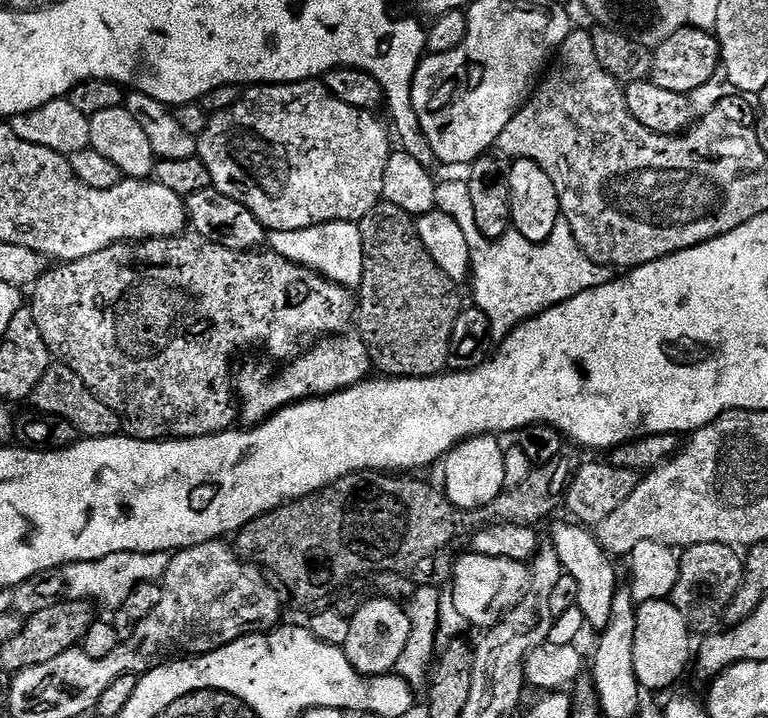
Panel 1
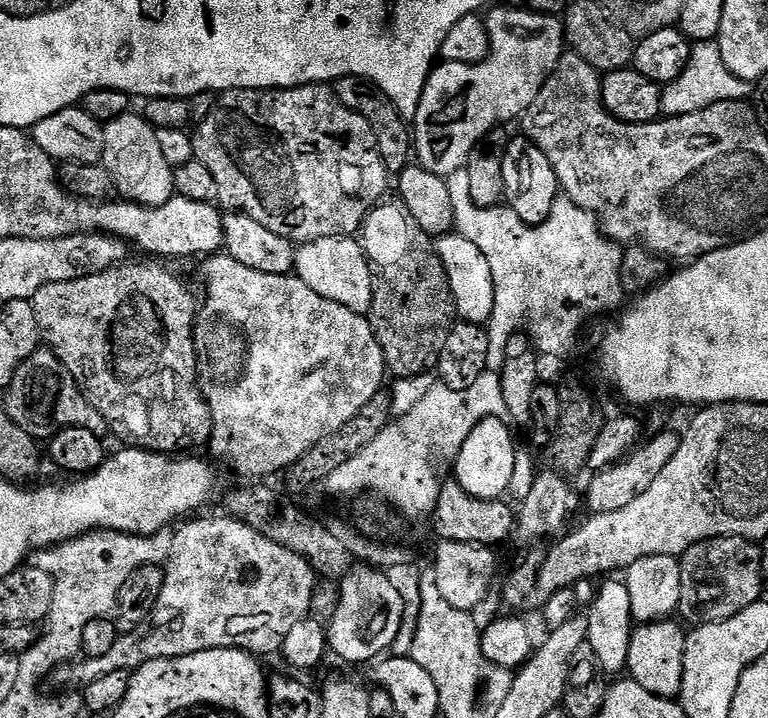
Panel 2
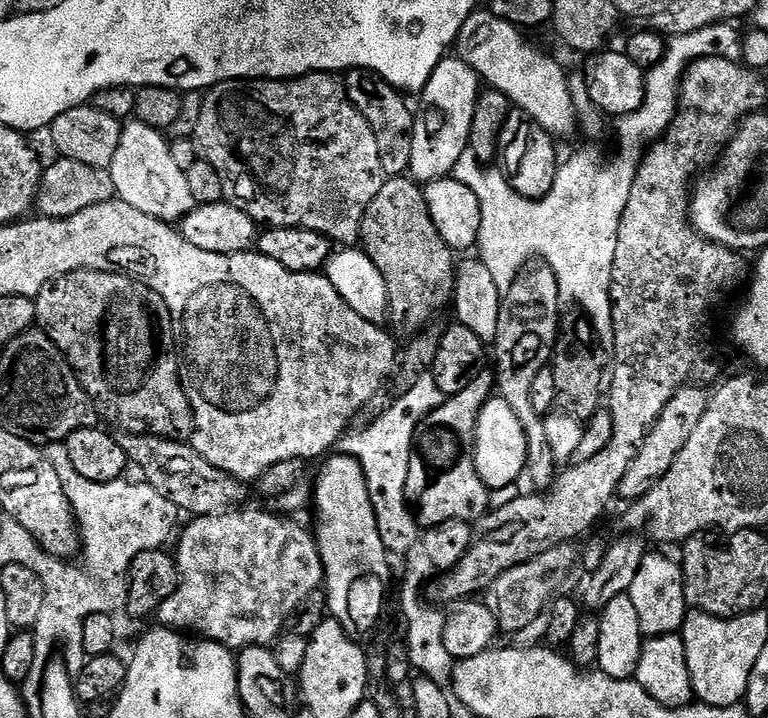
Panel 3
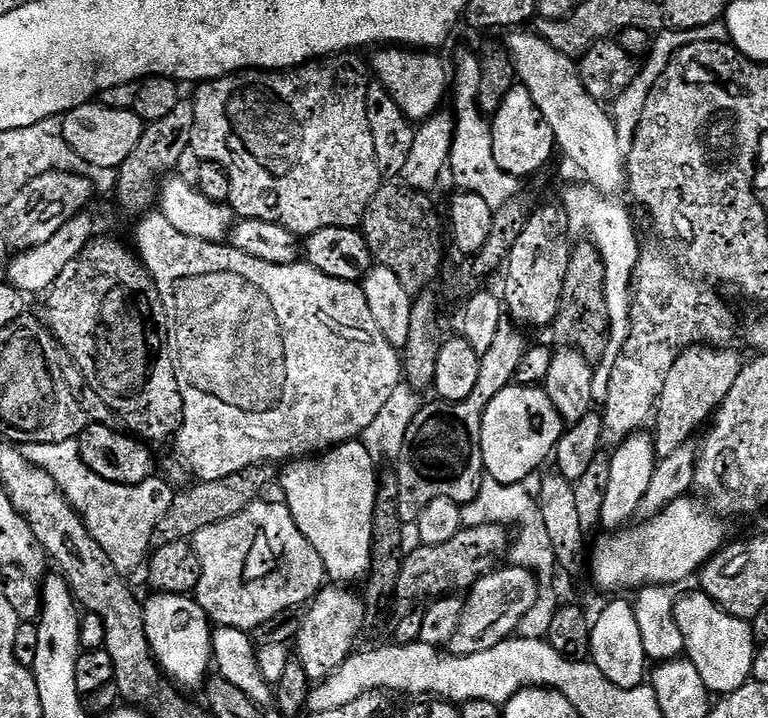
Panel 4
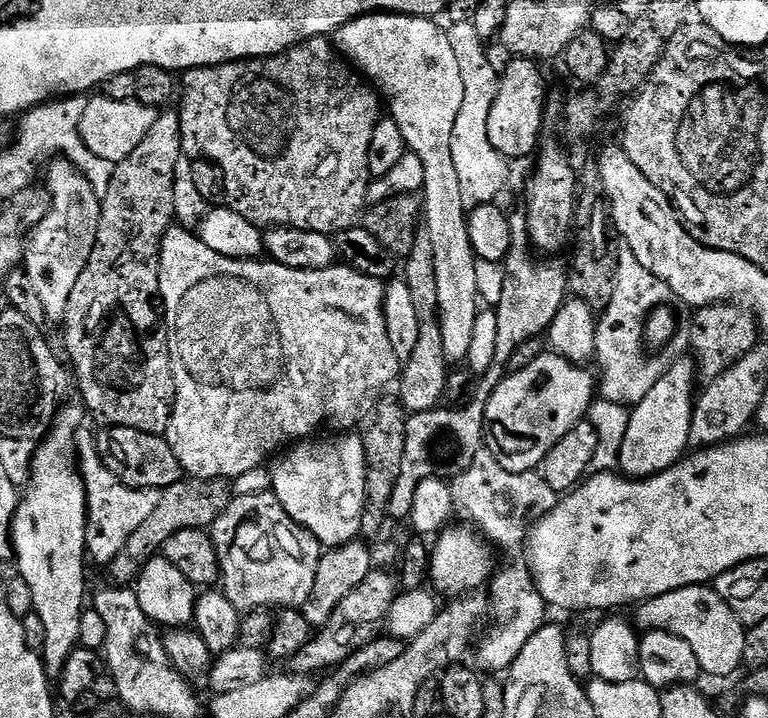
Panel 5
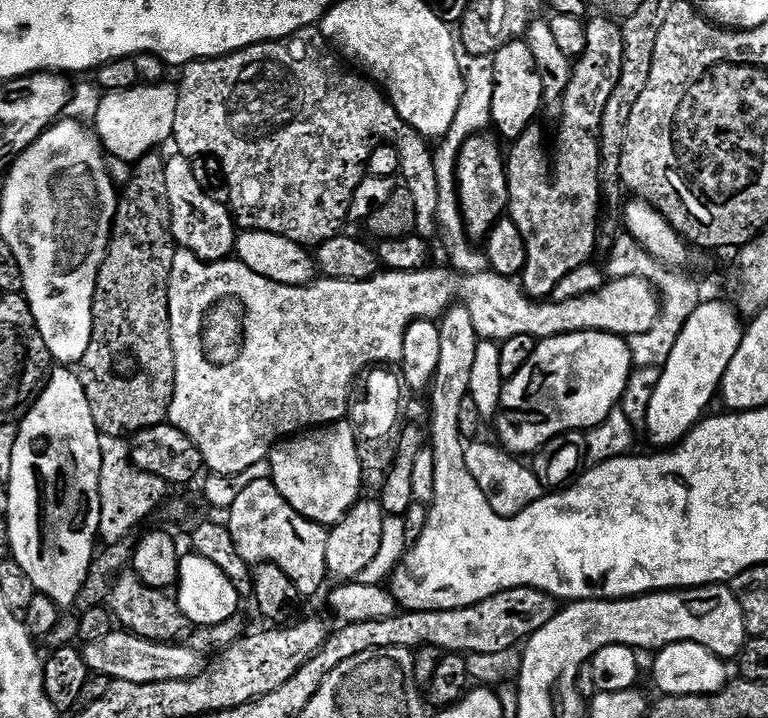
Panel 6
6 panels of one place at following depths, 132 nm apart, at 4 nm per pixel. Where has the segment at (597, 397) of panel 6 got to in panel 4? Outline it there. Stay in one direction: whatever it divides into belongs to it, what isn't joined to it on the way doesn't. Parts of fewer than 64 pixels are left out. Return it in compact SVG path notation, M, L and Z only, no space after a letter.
M513 383L490 406L482 418L482 458L485 473L491 479L503 484L524 484L531 472L536 472L544 464L544 459L551 457L556 450L556 443L565 430L564 419L558 414L554 402L550 402L548 393L540 386Z

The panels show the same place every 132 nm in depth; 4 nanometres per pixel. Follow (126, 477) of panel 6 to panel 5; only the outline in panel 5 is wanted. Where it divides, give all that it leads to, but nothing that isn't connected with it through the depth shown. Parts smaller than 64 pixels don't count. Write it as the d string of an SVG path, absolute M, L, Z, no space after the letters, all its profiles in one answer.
M82 426L77 432L76 446L81 476L87 490L88 520L85 549L91 557L94 556L96 563L107 566L122 550L126 538L132 536L134 530L137 530L138 526L154 512L160 500L161 489L130 488L118 482L117 476L101 461L94 432L91 432L88 426Z

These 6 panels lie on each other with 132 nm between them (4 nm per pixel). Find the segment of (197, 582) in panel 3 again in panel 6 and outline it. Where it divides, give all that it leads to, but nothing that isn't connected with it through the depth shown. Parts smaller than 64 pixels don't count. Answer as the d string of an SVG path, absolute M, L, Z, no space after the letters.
M271 479L250 482L227 509L226 516L234 546L238 546L238 554L242 554L248 565L274 562L282 566L304 598L314 595L323 586L324 580L329 579L326 570L329 529L298 514L298 510L290 506L287 495Z

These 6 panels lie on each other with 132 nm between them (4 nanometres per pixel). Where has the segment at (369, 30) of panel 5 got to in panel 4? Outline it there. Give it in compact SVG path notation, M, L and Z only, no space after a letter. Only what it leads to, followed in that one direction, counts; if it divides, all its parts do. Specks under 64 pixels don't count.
M384 46L373 60L370 68L375 79L391 94L392 100L408 119L413 122L423 122L430 116L441 111L444 95L450 92L450 68L428 50L409 50L404 46Z

